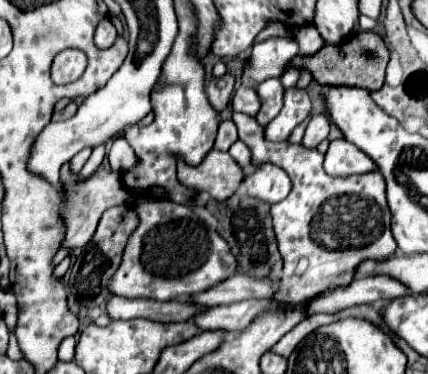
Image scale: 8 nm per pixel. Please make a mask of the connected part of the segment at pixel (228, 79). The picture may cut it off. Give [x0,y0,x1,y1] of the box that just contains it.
[206,74,234,112]

